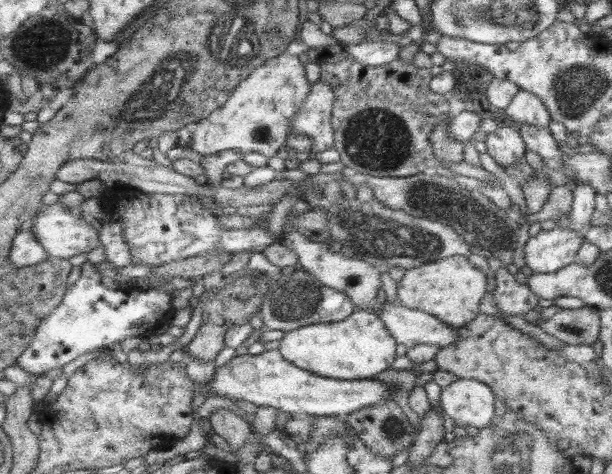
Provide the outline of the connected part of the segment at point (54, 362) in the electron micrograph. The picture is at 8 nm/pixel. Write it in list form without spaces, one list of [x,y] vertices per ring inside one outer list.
[[[86,261],[81,265],[80,278],[67,289],[62,303],[41,322],[31,345],[22,353],[17,365],[27,372],[42,377],[43,374],[60,369],[74,359],[96,349],[111,348],[128,337],[140,339],[158,333],[161,326],[170,323],[175,309],[171,292],[148,289],[126,293],[121,286],[109,289],[100,282],[95,264]]]

